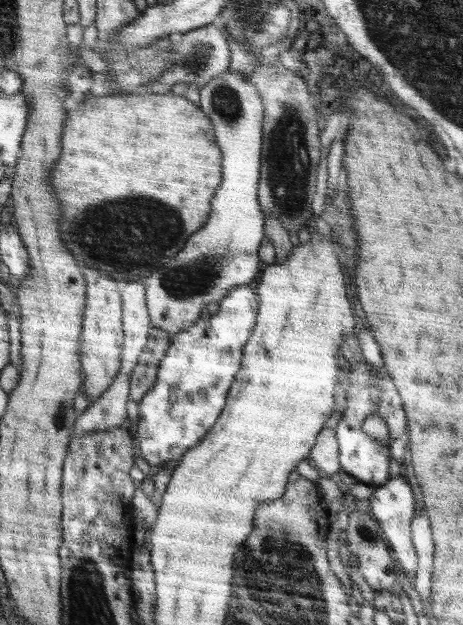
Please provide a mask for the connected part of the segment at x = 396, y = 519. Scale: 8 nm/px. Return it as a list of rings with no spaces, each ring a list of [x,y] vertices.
[[[401,475],[390,478],[386,483],[375,487],[374,493],[367,500],[369,501],[367,510],[379,521],[379,526],[384,533],[384,539],[392,549],[394,558],[400,563],[406,581],[410,581],[412,585],[415,585],[419,559],[413,546],[411,521],[416,516],[418,509],[414,503],[414,496],[408,481]]]

